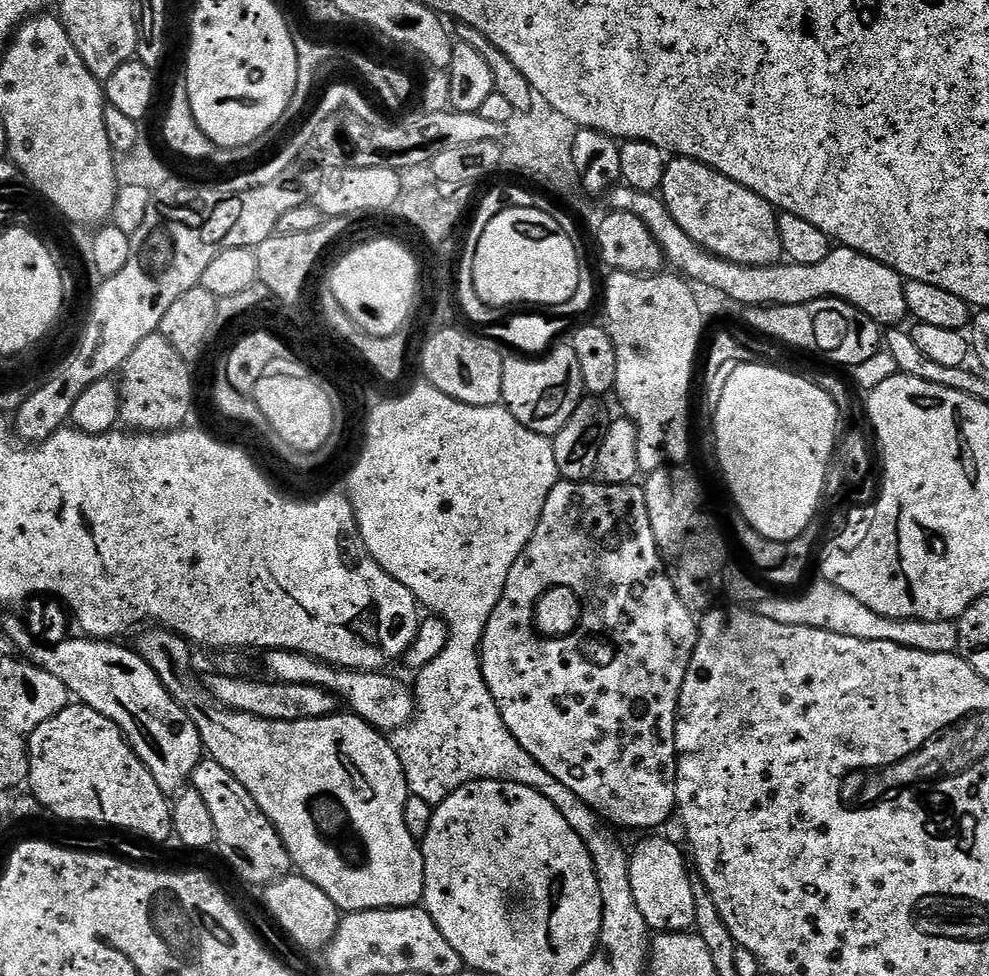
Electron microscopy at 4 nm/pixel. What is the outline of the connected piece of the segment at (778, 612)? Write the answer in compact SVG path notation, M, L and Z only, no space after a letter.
M817 582L809 592L804 592L793 600L783 600L780 596L783 595L776 594L763 600L758 605L760 615L774 622L830 630L834 634L842 634L850 638L894 642L907 648L917 648L934 654L955 653L960 647L960 626L955 620L939 620L938 622L891 620L882 614L874 614L874 610L870 610L870 606L862 606L862 602L854 598L854 594L846 594L846 590L838 590L838 586L833 584Z

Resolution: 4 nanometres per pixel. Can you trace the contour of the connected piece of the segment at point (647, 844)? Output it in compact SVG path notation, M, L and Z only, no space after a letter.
M660 834L649 835L652 836L649 840L644 840L636 849L631 849L628 857L634 902L638 902L638 910L642 913L642 918L646 918L648 927L653 933L687 932L696 922L692 885L694 876L690 871L689 861L686 856L684 861L679 846L664 836L656 835Z

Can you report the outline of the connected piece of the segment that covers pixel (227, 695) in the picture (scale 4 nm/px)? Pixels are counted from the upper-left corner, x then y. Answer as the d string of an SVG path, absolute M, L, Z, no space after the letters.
M240 676L207 677L206 687L216 703L235 712L254 714L258 718L277 720L278 722L302 722L317 720L323 716L335 716L338 701L334 694L318 686L298 686L297 684L275 684L273 680L243 680Z

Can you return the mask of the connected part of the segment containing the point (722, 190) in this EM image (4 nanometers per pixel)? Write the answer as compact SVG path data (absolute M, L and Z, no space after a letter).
M672 158L667 161L662 187L664 205L674 214L674 222L686 230L698 246L742 266L770 266L785 259L778 234L778 212L754 190L718 174L697 160Z

